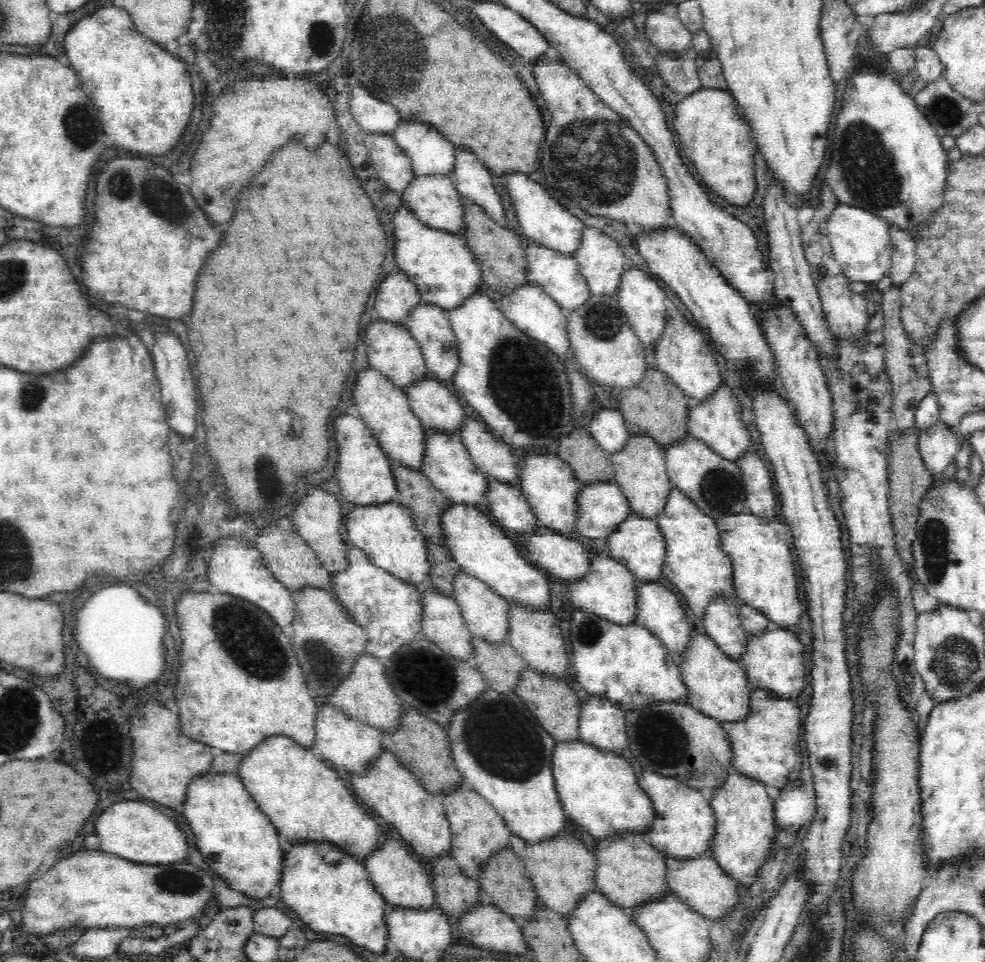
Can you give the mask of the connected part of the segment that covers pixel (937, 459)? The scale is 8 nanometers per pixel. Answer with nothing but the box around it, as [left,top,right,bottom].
[918,422,959,477]

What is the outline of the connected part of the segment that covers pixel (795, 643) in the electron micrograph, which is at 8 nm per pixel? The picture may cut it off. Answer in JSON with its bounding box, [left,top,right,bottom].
[739,626,808,699]

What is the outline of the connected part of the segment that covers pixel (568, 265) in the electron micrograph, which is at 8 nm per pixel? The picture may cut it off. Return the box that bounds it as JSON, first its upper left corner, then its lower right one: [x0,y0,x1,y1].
[523,241,590,312]

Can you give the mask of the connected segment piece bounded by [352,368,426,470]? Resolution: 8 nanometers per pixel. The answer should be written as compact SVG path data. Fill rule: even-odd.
M367 368L356 372L354 386L352 386L352 398L354 398L354 404L358 406L360 416L387 459L401 466L410 466L414 470L420 470L422 456L426 450L424 447L425 431L422 429L418 417L409 407L403 388L397 387L378 370Z

